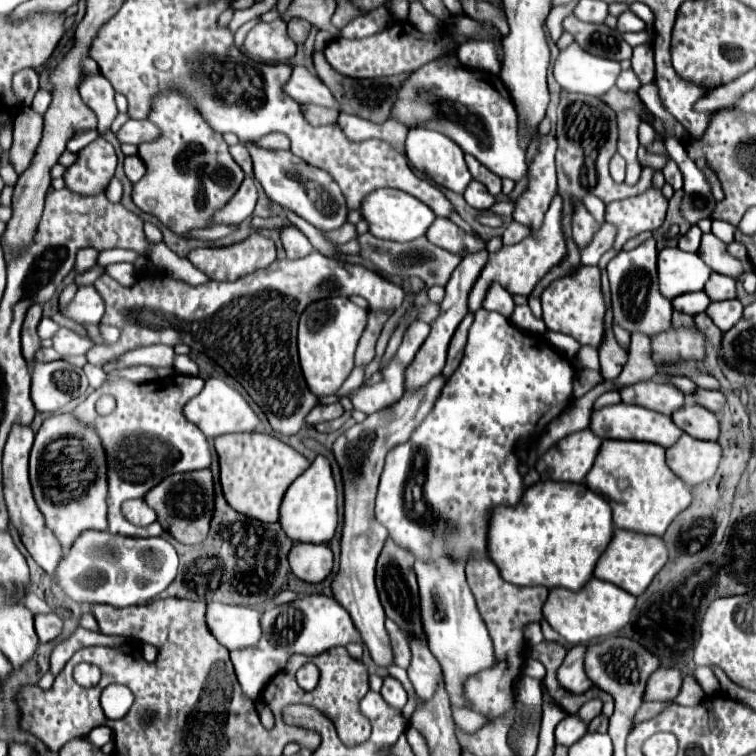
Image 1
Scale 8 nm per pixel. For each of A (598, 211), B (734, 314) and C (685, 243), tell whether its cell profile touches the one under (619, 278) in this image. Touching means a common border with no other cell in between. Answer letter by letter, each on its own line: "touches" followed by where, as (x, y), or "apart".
A: apart
B: apart
C: apart

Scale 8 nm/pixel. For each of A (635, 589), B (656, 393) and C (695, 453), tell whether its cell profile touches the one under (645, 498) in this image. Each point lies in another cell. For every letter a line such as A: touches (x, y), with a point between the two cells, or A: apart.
A: touches (637, 532)
B: apart
C: touches (674, 472)

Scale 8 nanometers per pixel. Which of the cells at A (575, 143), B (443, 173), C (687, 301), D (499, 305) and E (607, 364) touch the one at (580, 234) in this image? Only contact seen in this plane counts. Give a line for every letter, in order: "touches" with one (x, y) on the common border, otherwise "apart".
A: touches (571, 226)
B: apart
C: apart
D: apart
E: apart

